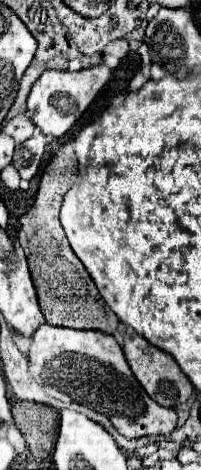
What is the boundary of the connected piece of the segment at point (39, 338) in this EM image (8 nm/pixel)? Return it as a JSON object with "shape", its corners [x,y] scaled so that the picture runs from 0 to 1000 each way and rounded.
{"shape":[[[214,687],[154,717],[144,794],[254,845],[323,857],[403,857],[532,883],[612,930],[841,926],[881,904],[871,874],[771,857],[692,819],[562,713]]]}

